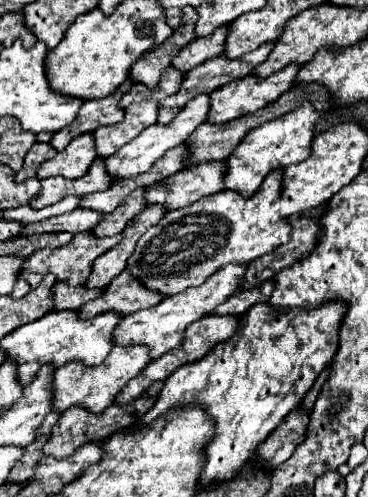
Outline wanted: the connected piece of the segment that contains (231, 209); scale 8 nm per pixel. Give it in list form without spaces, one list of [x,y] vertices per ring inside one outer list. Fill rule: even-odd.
[[[277,168],[263,180],[251,198],[243,198],[235,190],[223,190],[205,196],[191,206],[169,210],[159,224],[151,226],[139,238],[135,252],[127,262],[127,270],[143,280],[147,288],[173,296],[189,286],[201,286],[205,278],[225,264],[243,264],[273,252],[279,244],[285,244],[291,234],[289,220],[273,208],[281,190],[283,170]]]

